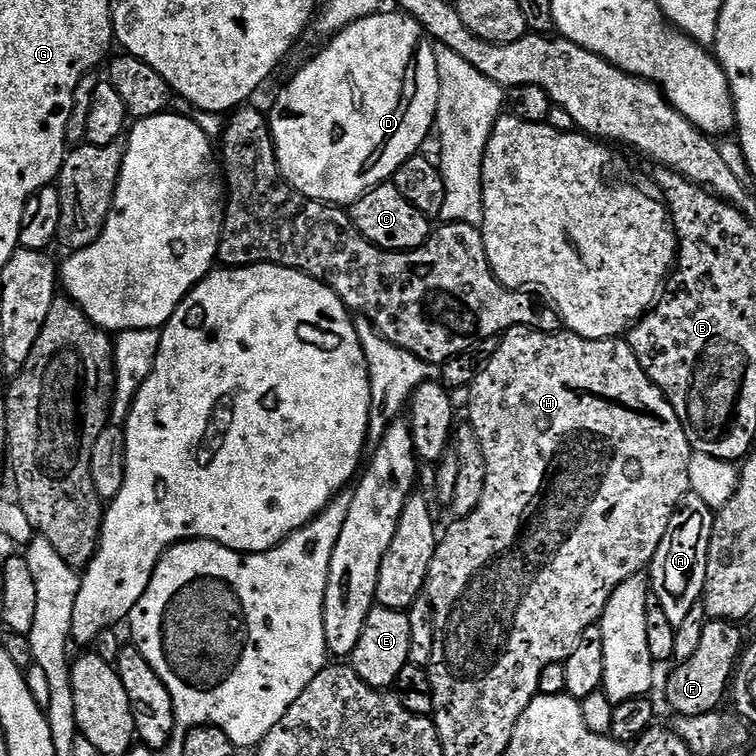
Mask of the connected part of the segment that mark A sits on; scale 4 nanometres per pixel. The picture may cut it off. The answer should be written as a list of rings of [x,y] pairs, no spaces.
[[[689,490],[682,496],[682,502],[674,510],[670,518],[670,526],[666,526],[666,534],[658,546],[650,565],[650,592],[651,595],[658,598],[658,606],[666,613],[666,618],[677,628],[682,626],[686,614],[694,610],[696,604],[704,599],[704,587],[706,586],[706,558],[710,550],[710,534],[712,533],[712,522],[714,519],[714,510],[702,502],[698,494]]]

